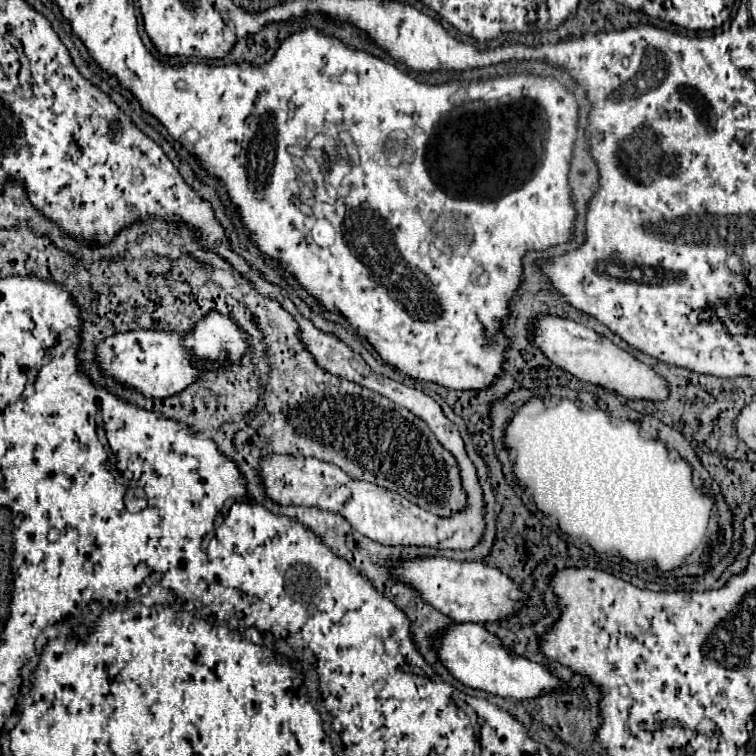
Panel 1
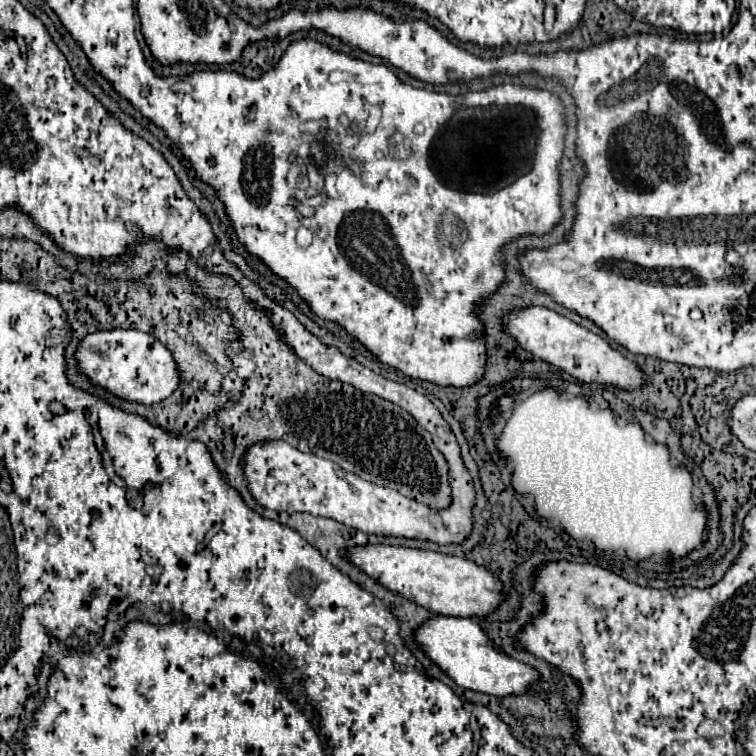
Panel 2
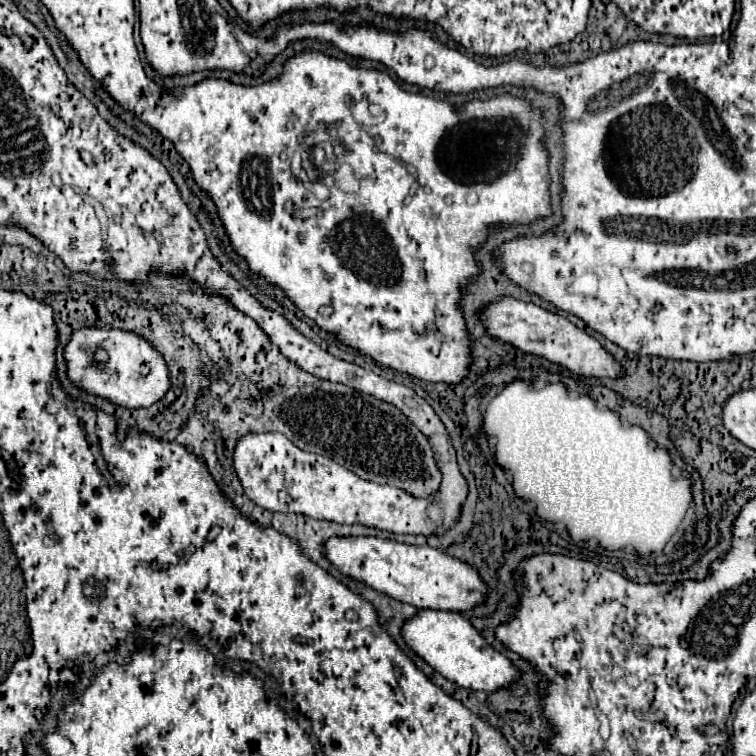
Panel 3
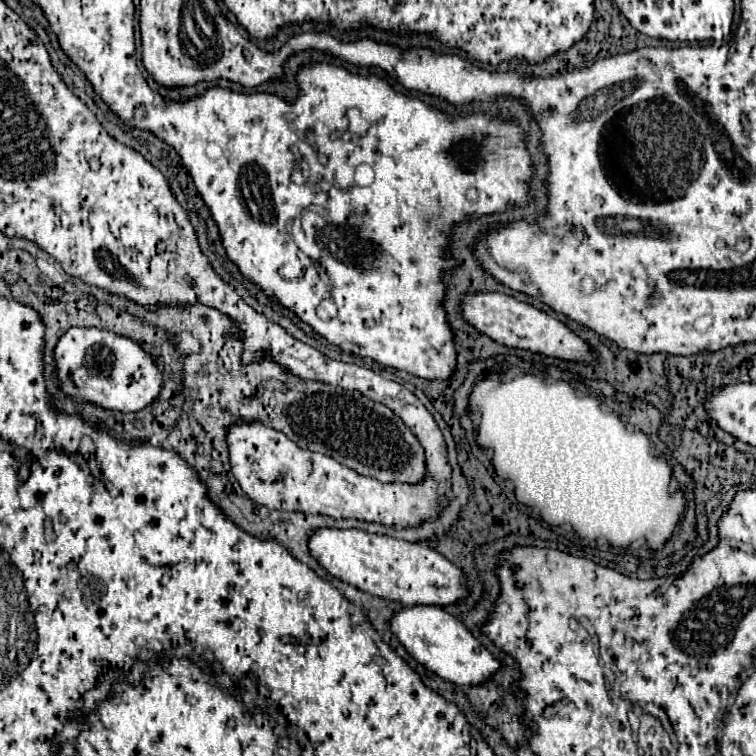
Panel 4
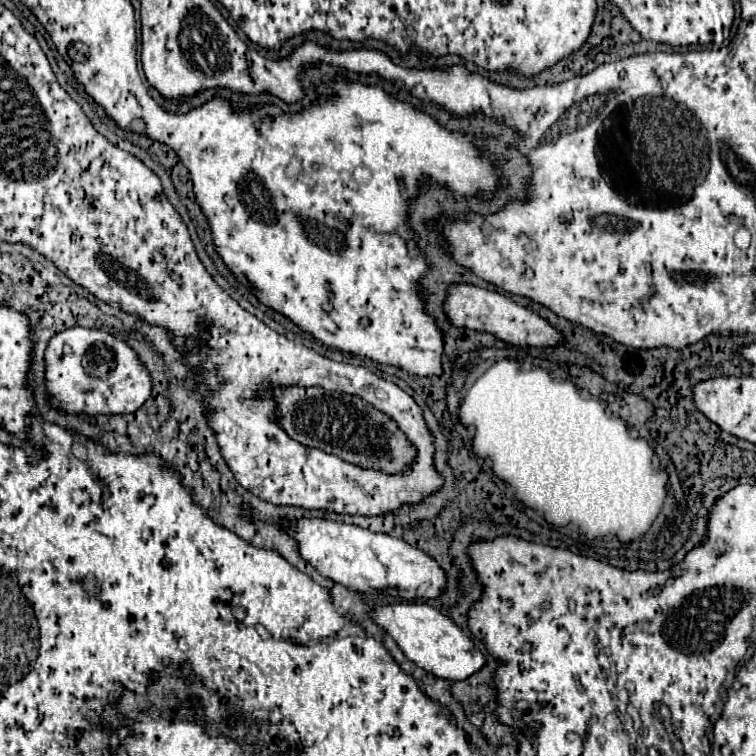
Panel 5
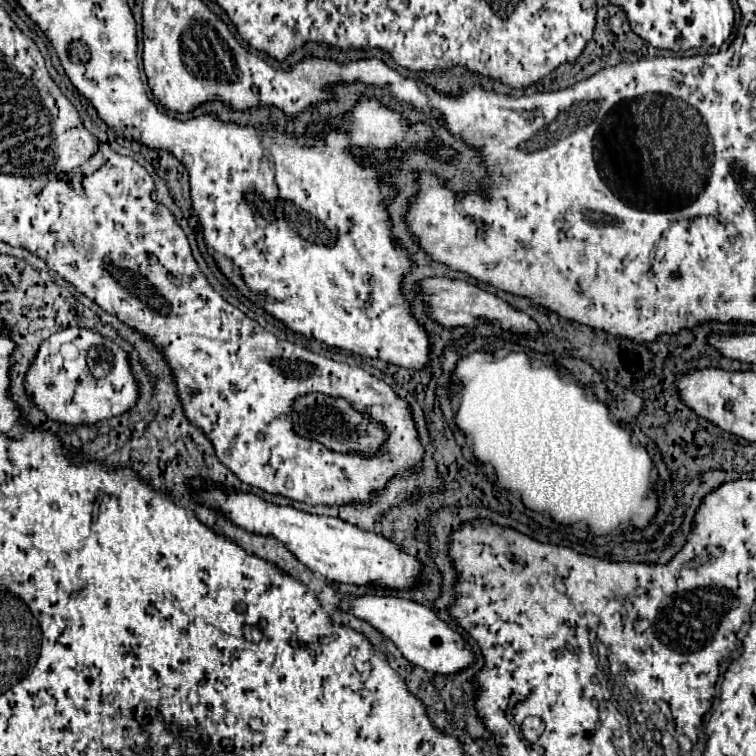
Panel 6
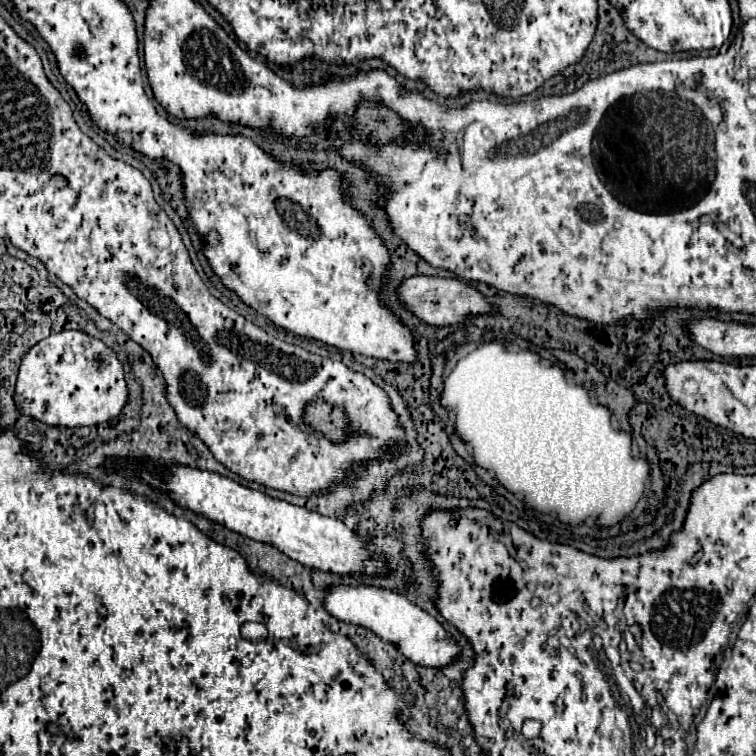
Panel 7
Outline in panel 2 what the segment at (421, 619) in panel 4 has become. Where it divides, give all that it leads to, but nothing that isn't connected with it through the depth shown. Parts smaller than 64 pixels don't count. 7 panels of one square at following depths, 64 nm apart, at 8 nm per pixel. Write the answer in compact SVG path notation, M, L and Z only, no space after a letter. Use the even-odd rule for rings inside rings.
M432 616L414 632L416 644L424 650L424 654L440 666L440 670L452 678L458 686L484 692L490 696L508 696L508 694L524 694L528 686L540 680L540 674L510 658L502 650L494 648L492 640L484 634L472 618L454 618L454 616Z

